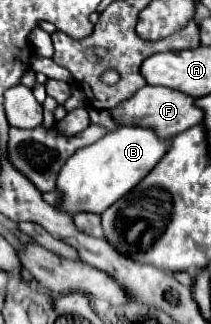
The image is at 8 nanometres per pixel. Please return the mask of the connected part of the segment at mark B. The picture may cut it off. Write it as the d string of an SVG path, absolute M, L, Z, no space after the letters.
M120 127L106 133L100 141L74 153L74 157L70 157L60 169L56 187L62 191L62 203L58 209L70 215L80 211L100 215L134 189L156 167L166 151L168 141L160 139L158 133L148 127Z

